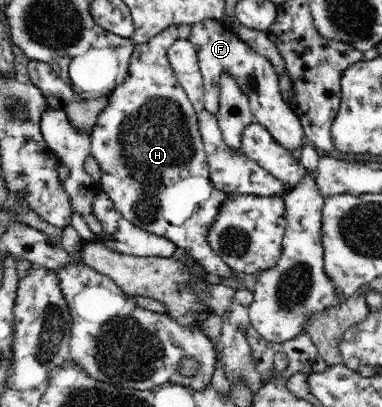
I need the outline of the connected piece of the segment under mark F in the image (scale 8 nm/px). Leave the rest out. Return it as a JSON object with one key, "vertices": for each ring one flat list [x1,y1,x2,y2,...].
{"vertices":[[205,19,191,25,188,41,193,43,198,56,205,91,204,106,207,111,212,114,218,112,220,108,219,79,223,73,229,73,249,97,255,122,266,127,271,136,290,152,303,146,303,125,290,104,283,99,281,89,279,89,279,75,267,57,255,52,238,37,231,27,226,26,219,19]]}

